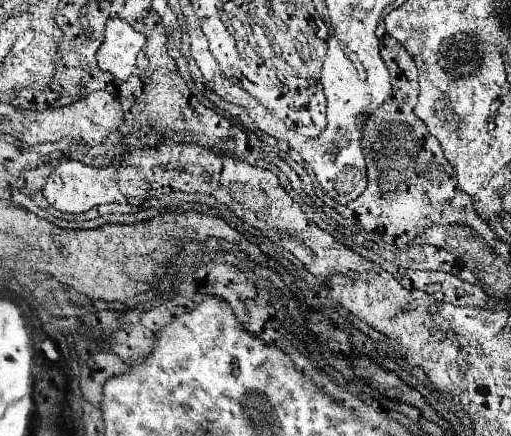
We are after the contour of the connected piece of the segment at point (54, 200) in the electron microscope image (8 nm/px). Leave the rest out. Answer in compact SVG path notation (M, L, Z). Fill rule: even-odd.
M77 159L63 161L55 169L55 175L51 175L45 185L45 197L49 197L51 205L63 207L63 211L71 211L71 213L81 213L81 211L87 211L101 203L125 201L123 189L117 187L117 169L115 167L91 167Z

